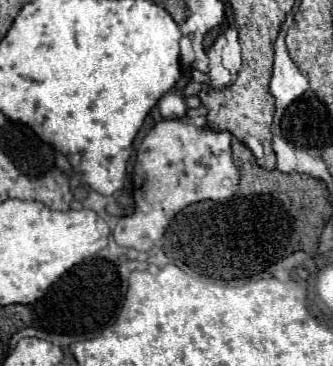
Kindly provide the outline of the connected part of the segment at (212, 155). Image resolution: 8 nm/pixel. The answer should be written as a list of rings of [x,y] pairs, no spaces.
[[[177,119],[157,123],[137,151],[133,183],[135,213],[121,217],[113,235],[123,247],[149,251],[183,207],[205,199],[223,203],[233,197],[239,183],[239,171],[231,159],[231,133],[195,127]]]

